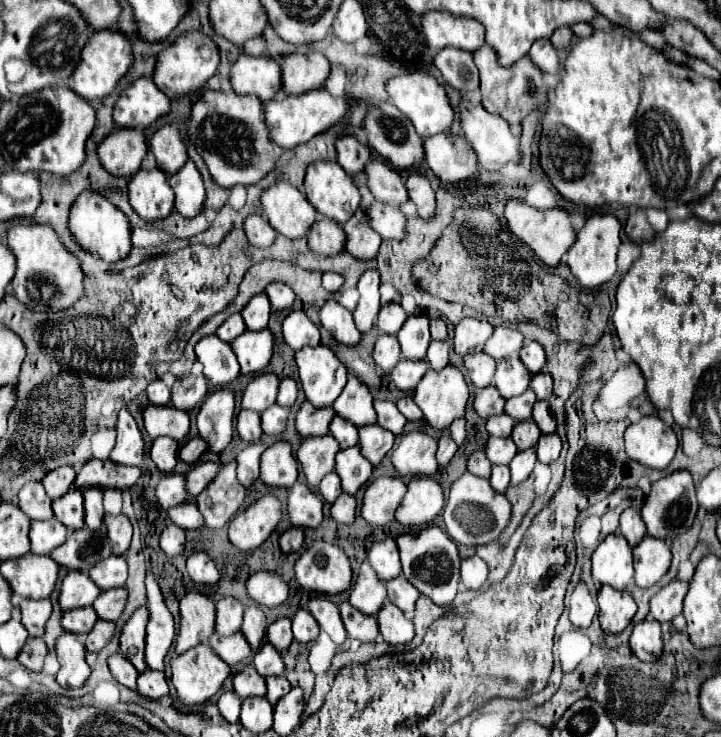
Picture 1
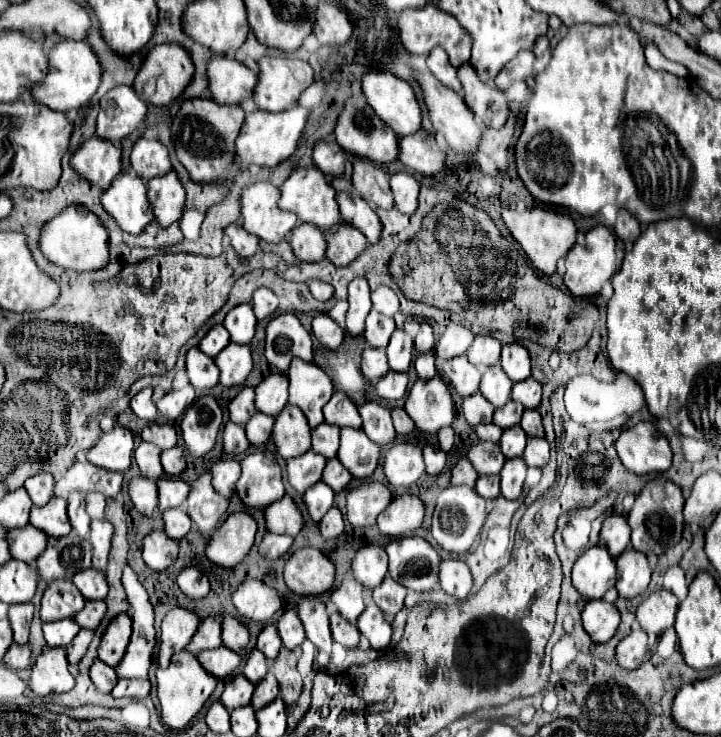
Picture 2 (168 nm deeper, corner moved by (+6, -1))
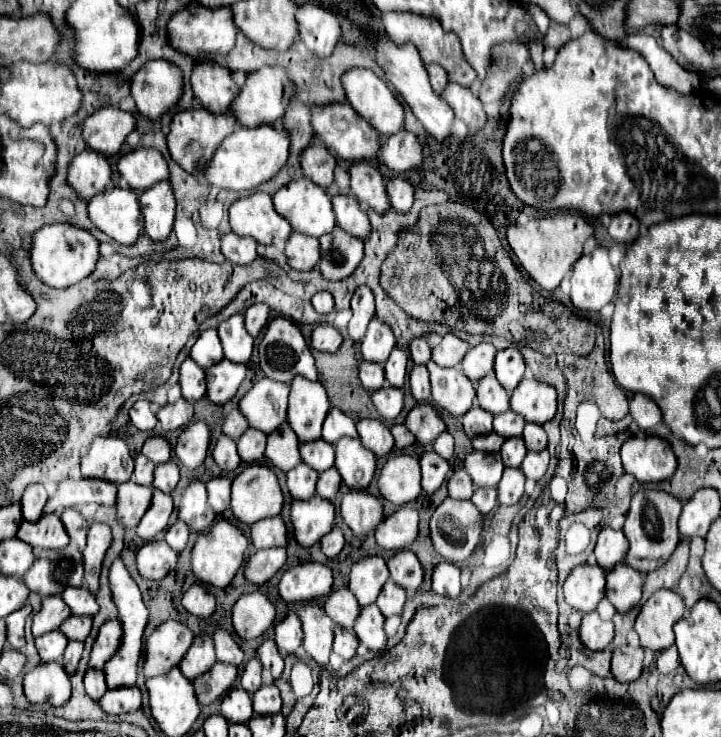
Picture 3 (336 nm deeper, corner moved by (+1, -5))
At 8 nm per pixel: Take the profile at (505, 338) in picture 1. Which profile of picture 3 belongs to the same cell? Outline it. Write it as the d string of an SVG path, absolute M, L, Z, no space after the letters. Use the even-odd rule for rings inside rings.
M479 343L475 347L471 347L465 355L465 359L461 361L463 373L475 383L479 379L483 379L485 375L493 373L493 361L495 361L497 349L491 343Z

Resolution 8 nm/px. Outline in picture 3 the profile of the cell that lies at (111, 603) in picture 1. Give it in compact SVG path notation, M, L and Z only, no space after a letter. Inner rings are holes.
M71 615L69 619L65 619L65 623L59 627L59 631L71 641L85 641L85 637L91 631L91 619Z

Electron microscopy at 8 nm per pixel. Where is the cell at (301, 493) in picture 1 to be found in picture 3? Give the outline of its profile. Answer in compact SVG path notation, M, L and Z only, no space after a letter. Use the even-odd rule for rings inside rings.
M271 517L257 521L251 525L251 545L253 551L269 549L269 547L285 547L287 545L287 527L281 517Z

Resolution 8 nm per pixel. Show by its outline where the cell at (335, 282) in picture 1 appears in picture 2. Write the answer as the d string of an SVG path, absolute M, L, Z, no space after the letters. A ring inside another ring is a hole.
M310 281L310 293L316 297L316 299L320 299L320 301L328 301L332 295L334 295L334 291L332 291L332 285L330 283L324 283L324 281Z

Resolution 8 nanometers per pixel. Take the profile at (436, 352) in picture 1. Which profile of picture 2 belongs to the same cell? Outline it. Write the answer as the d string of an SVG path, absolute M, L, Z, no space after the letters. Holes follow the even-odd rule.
M426 351L426 353L418 353L414 367L418 371L420 379L432 379L436 375L436 365L434 365L434 353Z

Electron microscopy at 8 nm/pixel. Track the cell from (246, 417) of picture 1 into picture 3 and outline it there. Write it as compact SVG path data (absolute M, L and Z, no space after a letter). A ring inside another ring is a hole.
M221 435L213 447L213 459L223 471L235 471L241 465L241 459L237 455L237 445L233 439Z

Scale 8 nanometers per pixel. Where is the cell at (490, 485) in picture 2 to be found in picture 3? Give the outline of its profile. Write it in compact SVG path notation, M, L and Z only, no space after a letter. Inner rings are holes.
M481 487L481 489L475 489L473 497L471 497L471 503L477 503L477 509L487 515L491 509L497 507L497 491L491 489L491 487Z

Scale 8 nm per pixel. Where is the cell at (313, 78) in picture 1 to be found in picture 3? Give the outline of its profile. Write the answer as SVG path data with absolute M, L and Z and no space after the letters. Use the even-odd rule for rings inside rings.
M263 67L259 71L253 71L247 75L247 81L243 89L237 93L237 99L233 99L229 113L243 125L243 127L259 127L263 123L273 125L277 123L291 99L293 83L287 79L287 73L283 67Z

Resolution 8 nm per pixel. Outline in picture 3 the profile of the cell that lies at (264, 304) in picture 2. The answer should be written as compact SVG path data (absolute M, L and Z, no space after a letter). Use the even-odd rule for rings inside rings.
M257 303L253 307L249 307L245 313L245 329L249 331L251 337L257 337L259 331L267 325L269 321L269 307L265 307L265 303Z

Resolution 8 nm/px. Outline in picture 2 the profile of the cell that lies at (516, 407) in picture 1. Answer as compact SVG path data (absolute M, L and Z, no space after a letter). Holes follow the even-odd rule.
M510 399L504 407L500 407L500 409L494 411L494 423L500 425L502 429L508 429L508 427L520 423L522 413L524 413L524 405Z

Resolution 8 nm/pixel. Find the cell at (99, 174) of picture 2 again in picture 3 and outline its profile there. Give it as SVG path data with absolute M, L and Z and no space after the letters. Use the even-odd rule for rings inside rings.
M83 151L69 163L67 185L79 193L81 199L91 199L103 193L111 181L111 167L97 151Z

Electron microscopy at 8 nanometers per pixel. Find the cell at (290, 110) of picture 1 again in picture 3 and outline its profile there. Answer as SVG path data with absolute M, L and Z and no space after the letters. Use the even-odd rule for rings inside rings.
M261 125L255 129L237 127L229 137L223 139L211 161L205 163L203 175L209 187L229 191L249 191L275 177L279 169L285 165L287 155L289 155L289 135L285 129L277 131L269 125Z

